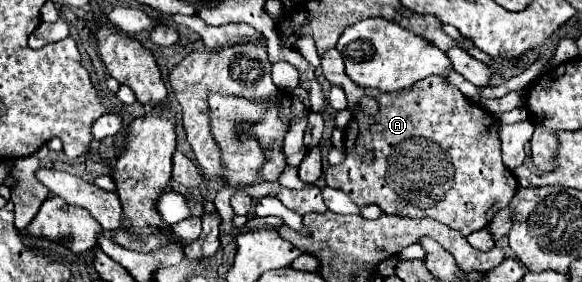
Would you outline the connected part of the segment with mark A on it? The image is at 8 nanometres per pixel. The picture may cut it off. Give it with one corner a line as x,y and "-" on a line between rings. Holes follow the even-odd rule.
336,49
326,51
326,55
322,57
322,71
332,85
344,89
348,97
348,109
352,113
352,119
344,129
346,159
336,167
328,167
324,175
328,187
344,191
350,197
350,201
354,201
358,207
374,203
386,215
410,219
432,217
460,231
464,237
478,229
484,229
494,217
494,213
510,203
518,189
518,181
514,179
514,173
502,163
498,137
500,121
490,111
482,109
478,103
466,99
458,91
458,87
448,83
444,77
426,77
418,81
410,91
406,91
406,95
382,95
382,91
362,91
362,87
346,79
342,57
-
362,97
372,97
378,101
380,109
376,115
366,115
360,111
358,103
-
370,149
376,153
376,159
372,165
364,165
362,155

